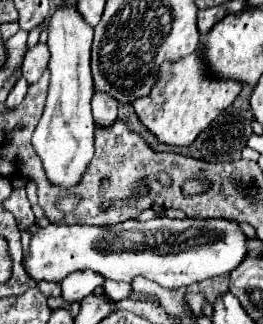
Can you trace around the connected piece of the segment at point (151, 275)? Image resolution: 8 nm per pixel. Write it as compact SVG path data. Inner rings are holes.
M152 218L148 222L126 220L114 226L58 226L50 224L42 228L30 240L30 258L26 262L26 270L30 278L36 282L60 282L68 274L76 270L94 270L116 282L132 282L134 276L144 276L148 280L158 282L162 288L176 290L182 286L190 286L194 282L202 282L206 278L222 276L232 272L246 256L246 236L238 228L236 222L230 220L190 220L190 218ZM120 232L174 232L178 242L186 242L186 246L178 246L176 252L160 254L156 248L138 248L138 250L112 250L112 238Z

